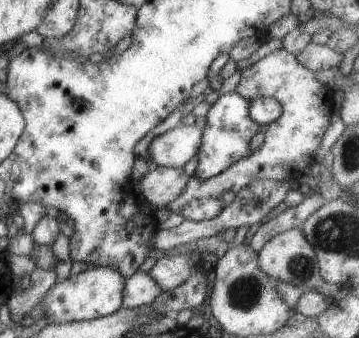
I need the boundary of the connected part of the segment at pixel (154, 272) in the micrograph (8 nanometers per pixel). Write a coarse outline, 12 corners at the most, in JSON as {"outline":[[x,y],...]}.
{"outline":[[191,255],[155,261],[147,277],[171,290],[191,275]]}

